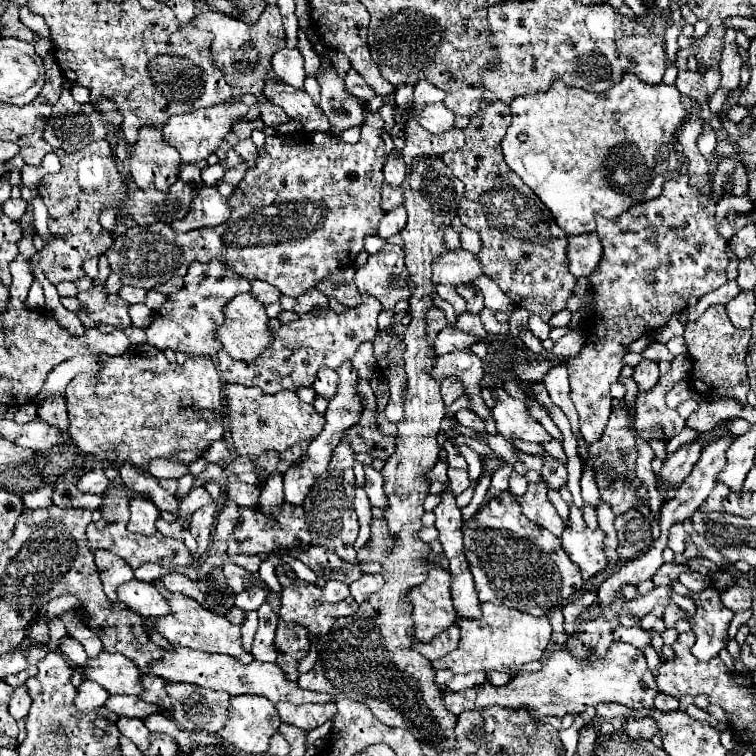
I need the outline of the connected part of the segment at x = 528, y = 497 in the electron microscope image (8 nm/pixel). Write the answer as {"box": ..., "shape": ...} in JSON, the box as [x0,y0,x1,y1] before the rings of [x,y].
{"box":[517,481,565,537],"shape":[[[545,481],[529,483],[527,491],[521,497],[517,497],[517,503],[521,505],[521,509],[527,515],[527,519],[537,523],[539,527],[545,527],[553,535],[561,537],[565,525],[563,525],[557,509],[551,505],[551,501],[547,497],[547,491],[549,489],[547,489]]]}

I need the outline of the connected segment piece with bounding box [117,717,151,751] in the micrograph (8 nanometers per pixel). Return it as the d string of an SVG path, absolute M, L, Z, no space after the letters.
M119 717L117 721L119 731L129 737L141 751L147 749L147 737L151 735L149 729L145 727L145 723L141 719L129 719L129 717Z

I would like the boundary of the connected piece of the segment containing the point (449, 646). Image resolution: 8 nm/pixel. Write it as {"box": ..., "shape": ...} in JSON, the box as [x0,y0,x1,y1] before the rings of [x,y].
{"box":[413,623,461,661],"shape":[[[453,623],[449,629],[445,629],[439,637],[431,639],[429,643],[413,643],[413,649],[419,651],[423,657],[433,661],[433,659],[439,659],[439,657],[455,651],[459,645],[459,639],[461,639],[459,625]]]}

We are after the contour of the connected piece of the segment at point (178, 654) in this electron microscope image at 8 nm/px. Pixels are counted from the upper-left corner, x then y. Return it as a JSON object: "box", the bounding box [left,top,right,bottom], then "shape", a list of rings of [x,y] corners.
{"box":[151,647,335,705],"shape":[[[175,647],[175,651],[165,651],[163,661],[151,665],[151,671],[165,681],[193,683],[193,685],[207,687],[213,691],[225,691],[229,695],[267,697],[271,703],[289,701],[295,705],[307,705],[307,703],[333,703],[335,701],[335,695],[301,689],[295,681],[287,679],[285,671],[277,663],[253,661],[249,665],[243,665],[241,661],[233,661],[233,657],[211,655],[211,653],[203,653],[203,651],[195,651],[195,649],[187,649],[187,647]]]}

